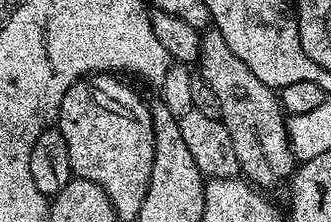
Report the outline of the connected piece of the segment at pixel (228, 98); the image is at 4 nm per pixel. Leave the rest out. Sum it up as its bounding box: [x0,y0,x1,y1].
[198,26,296,190]

